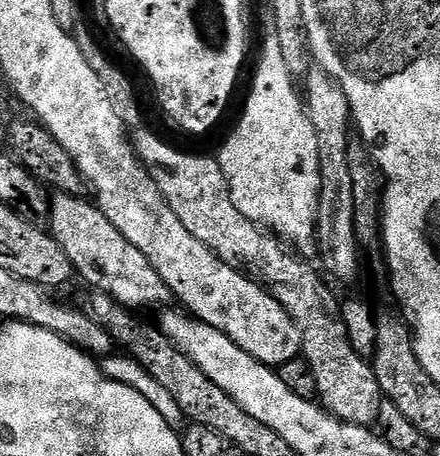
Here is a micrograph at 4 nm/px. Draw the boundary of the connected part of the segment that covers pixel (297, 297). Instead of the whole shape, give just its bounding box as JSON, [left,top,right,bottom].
[133,126,383,427]

